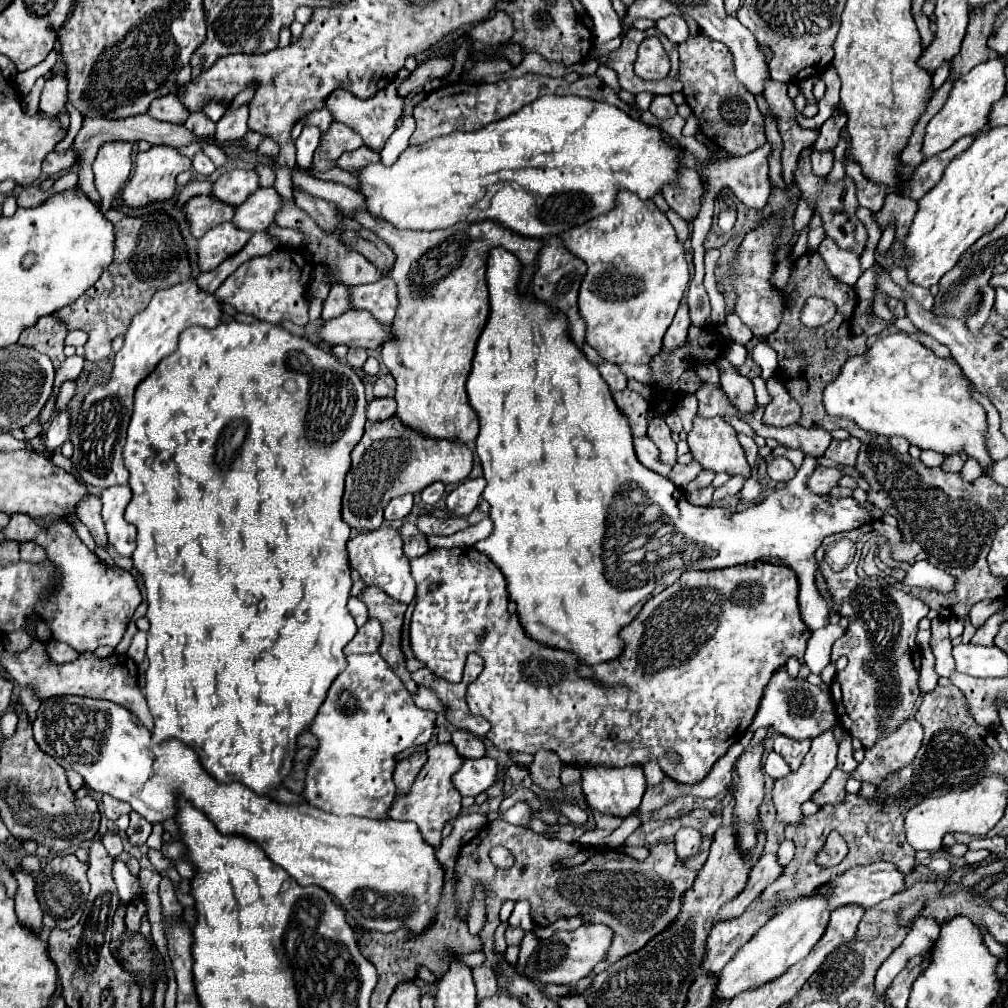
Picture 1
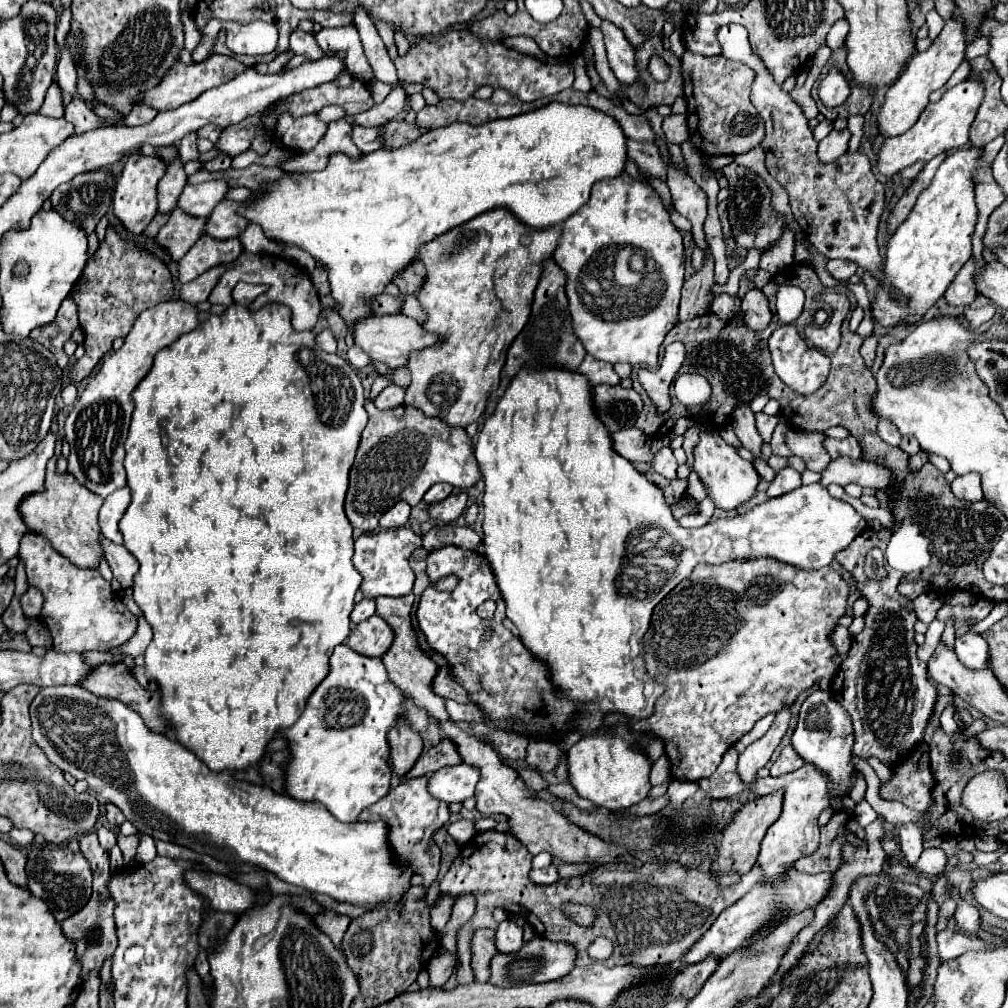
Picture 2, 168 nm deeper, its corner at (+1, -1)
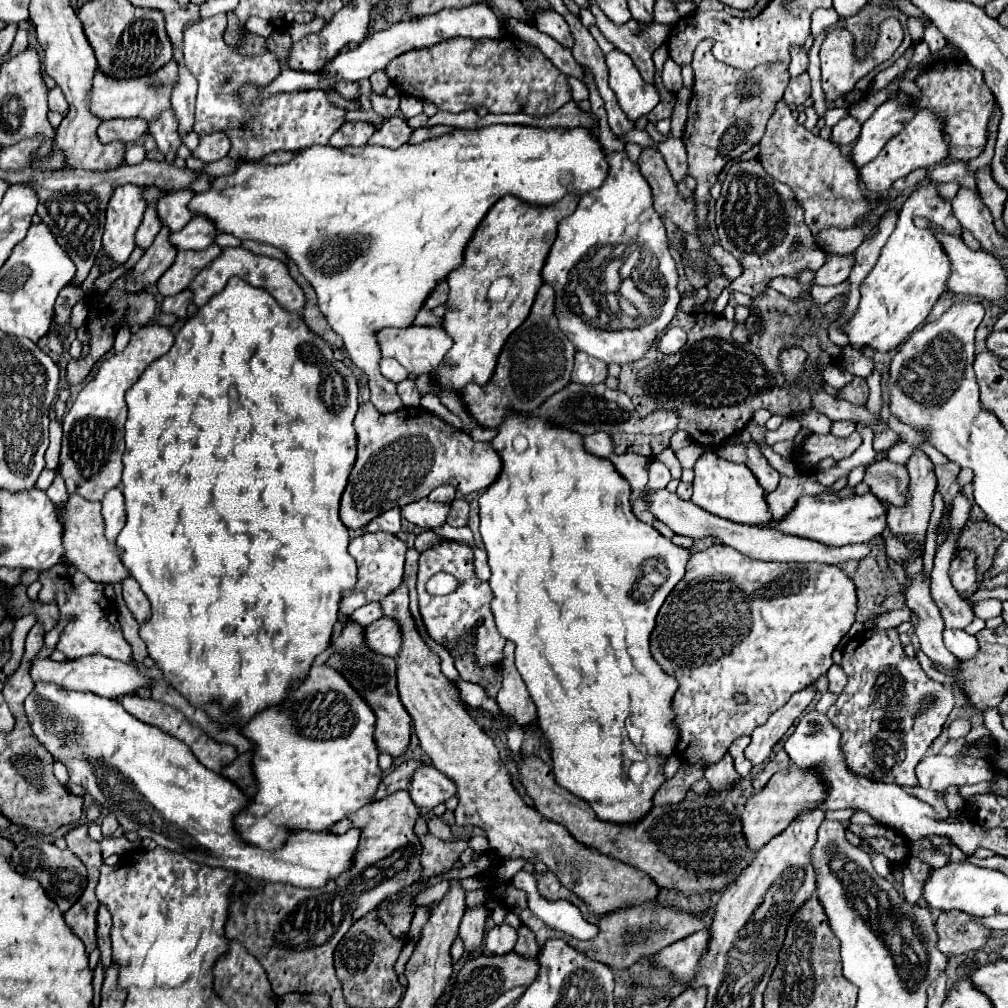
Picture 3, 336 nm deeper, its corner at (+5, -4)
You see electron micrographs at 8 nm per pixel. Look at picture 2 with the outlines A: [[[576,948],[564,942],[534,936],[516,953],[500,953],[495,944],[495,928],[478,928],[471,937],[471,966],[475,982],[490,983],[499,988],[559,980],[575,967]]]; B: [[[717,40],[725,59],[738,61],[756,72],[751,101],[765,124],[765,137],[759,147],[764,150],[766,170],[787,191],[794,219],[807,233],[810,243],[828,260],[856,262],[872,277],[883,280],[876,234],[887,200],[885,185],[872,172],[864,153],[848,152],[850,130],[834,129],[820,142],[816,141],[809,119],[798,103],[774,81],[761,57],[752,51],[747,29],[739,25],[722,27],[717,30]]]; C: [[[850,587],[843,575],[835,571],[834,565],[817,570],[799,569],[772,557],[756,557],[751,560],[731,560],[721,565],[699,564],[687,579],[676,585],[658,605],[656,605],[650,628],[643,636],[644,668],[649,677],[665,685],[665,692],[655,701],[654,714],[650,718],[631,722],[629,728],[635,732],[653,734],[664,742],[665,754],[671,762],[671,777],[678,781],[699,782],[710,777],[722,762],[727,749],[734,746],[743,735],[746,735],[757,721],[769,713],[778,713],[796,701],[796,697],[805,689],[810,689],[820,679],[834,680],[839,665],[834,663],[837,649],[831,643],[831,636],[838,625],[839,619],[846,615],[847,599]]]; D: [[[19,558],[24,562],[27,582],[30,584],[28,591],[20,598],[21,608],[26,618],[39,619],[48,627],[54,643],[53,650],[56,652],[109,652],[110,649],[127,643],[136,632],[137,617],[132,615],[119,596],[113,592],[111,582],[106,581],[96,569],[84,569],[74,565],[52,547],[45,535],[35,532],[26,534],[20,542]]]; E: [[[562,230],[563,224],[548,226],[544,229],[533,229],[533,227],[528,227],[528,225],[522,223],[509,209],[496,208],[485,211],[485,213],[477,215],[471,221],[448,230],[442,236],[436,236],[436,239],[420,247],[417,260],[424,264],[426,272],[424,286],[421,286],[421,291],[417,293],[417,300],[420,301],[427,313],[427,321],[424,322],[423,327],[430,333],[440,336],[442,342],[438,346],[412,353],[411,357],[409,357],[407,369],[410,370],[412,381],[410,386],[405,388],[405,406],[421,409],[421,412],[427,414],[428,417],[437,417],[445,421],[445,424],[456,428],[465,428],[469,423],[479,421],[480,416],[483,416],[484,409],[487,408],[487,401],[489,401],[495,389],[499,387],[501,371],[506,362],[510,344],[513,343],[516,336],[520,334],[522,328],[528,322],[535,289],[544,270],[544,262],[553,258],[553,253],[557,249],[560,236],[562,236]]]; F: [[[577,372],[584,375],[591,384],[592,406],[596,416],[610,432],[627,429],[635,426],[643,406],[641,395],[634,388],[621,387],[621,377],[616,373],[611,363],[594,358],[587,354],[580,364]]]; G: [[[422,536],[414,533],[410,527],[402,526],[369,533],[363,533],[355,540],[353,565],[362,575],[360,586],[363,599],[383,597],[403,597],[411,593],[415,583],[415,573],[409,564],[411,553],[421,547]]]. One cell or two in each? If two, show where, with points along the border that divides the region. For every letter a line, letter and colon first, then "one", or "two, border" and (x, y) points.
A: two, border (499, 952), (489, 961), (489, 977), (487, 981)
B: two, border (819, 142), (816, 155), (821, 161), (829, 162), (847, 152)
C: one
D: two, border (30, 586), (33, 585), (43, 597), (39, 618)
E: one
F: two, border (618, 384), (600, 383), (591, 385)
G: one

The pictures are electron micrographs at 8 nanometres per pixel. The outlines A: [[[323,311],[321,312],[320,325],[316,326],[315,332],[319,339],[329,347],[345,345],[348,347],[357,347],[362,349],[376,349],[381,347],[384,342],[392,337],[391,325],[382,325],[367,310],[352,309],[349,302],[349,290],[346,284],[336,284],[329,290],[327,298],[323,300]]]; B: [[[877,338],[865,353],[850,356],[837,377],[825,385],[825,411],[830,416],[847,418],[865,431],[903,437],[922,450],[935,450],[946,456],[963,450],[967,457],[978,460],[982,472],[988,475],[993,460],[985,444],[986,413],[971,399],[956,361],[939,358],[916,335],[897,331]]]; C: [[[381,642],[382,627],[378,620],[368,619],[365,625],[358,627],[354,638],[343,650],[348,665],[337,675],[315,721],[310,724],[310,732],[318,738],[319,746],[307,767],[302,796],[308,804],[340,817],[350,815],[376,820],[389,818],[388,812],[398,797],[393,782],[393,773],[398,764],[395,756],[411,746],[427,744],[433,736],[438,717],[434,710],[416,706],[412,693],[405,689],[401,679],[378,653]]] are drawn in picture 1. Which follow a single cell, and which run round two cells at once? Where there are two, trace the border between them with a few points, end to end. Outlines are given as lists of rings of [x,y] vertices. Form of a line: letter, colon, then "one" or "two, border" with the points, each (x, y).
A: two, border (351, 309), (347, 309), (339, 315), (321, 322)
B: one
C: two, border (377, 652), (349, 654), (346, 656)

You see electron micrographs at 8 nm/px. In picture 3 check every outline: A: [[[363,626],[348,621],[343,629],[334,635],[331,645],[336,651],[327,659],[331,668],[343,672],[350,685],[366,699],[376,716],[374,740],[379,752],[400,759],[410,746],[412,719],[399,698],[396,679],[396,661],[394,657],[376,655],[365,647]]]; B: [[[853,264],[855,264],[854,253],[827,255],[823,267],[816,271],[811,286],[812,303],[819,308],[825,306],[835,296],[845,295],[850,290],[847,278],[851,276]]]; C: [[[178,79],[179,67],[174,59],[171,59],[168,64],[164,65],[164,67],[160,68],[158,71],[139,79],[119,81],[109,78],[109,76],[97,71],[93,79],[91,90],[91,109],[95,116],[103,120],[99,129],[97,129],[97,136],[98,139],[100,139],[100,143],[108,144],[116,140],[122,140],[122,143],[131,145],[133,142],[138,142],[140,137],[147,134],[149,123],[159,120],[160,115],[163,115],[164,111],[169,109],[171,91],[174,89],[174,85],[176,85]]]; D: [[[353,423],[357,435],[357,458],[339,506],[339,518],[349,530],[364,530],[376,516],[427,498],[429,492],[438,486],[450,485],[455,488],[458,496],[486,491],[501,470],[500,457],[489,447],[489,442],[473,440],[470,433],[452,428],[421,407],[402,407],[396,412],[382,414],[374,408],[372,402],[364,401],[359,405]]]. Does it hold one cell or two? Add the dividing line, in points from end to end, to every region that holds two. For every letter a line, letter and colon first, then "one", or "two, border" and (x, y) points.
A: one
B: two, border (846, 280), (834, 285), (813, 284)
C: two, border (103, 121), (115, 117), (136, 116), (148, 123)
D: one

